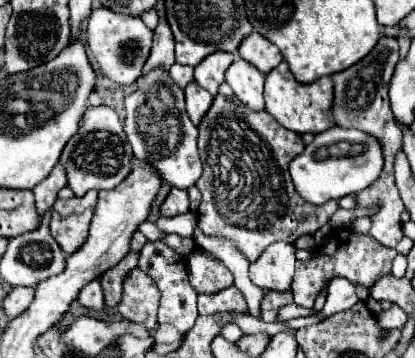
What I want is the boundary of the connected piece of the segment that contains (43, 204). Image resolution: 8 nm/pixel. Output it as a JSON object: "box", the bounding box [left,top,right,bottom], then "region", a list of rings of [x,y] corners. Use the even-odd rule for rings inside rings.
{"box":[34,166,66,218],"region":[[[54,166],[54,170],[50,172],[48,178],[44,178],[40,184],[34,186],[34,196],[36,196],[36,210],[38,216],[44,218],[46,210],[52,208],[52,204],[56,202],[56,194],[60,188],[66,186],[66,174],[62,170],[62,166]]]}

